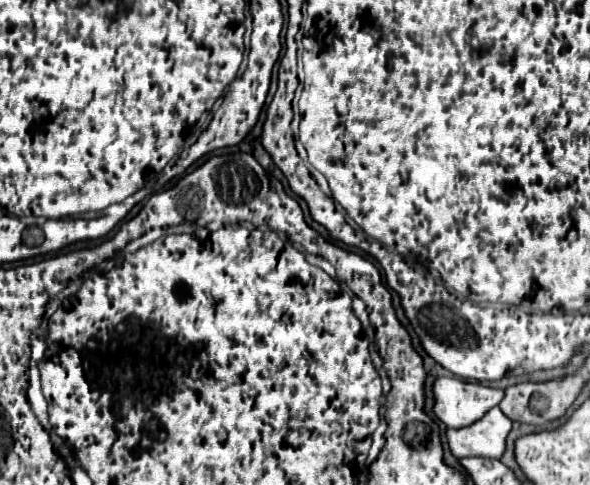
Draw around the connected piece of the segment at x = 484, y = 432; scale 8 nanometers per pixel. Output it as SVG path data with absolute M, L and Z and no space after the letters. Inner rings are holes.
M493 407L483 419L463 429L447 429L447 441L455 457L489 457L501 459L507 449L511 419L499 407Z

